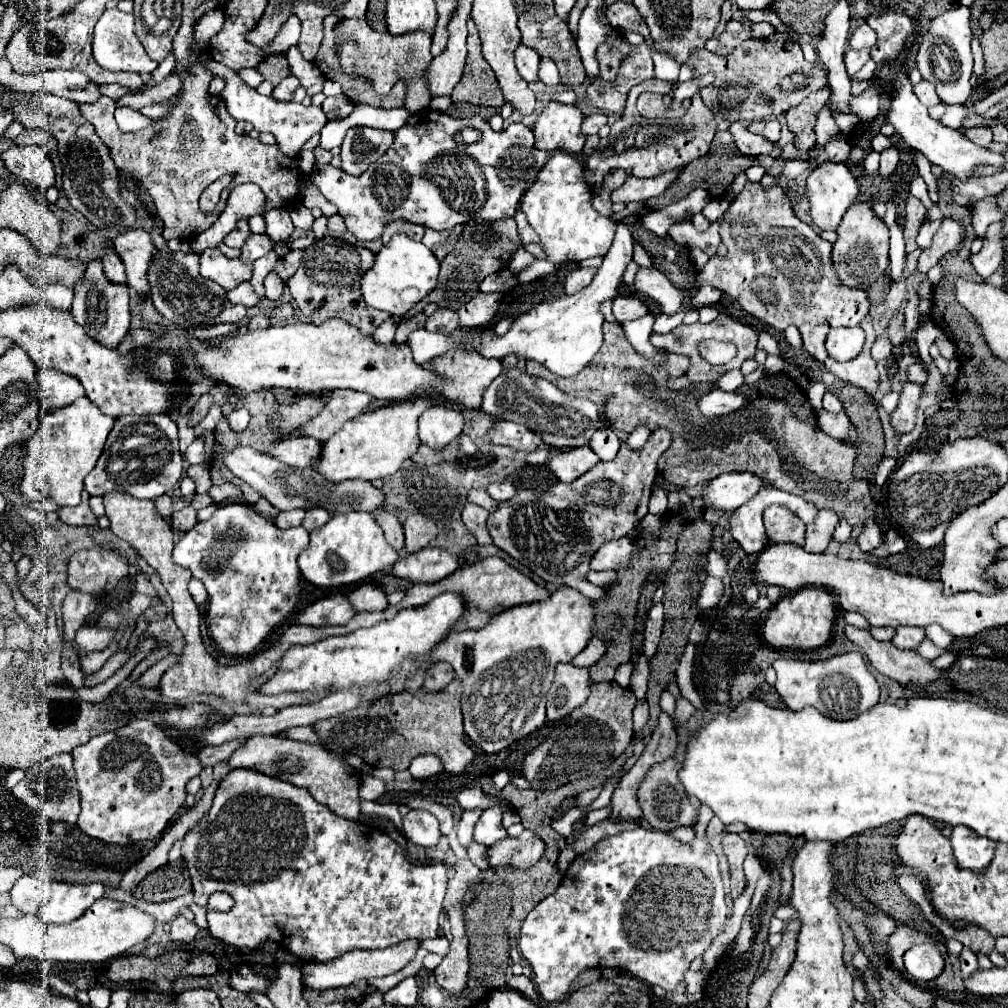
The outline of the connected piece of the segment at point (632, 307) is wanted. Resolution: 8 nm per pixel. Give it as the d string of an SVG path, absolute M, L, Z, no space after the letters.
M618 296L612 304L612 314L618 322L628 322L628 320L636 320L642 318L644 314L650 314L652 306L648 298L640 298L640 296Z

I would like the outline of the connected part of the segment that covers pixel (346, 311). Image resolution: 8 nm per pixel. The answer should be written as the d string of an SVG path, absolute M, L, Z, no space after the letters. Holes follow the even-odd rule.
M322 240L314 242L310 248L304 248L300 268L292 278L286 280L286 286L302 310L302 314L312 324L322 324L330 318L344 318L344 322L350 322L356 326L362 334L374 334L374 330L390 318L390 314L384 314L382 310L370 308L364 298L360 298L360 278L362 274L372 268L374 252L370 252L364 246L350 246L350 244L326 244ZM338 254L344 254L344 258L338 258Z

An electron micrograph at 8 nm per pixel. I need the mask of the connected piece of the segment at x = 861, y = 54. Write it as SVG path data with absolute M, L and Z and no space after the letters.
M848 48L846 56L844 56L844 64L846 64L848 74L854 76L868 60L870 60L870 48L864 48L864 50L852 50L852 48Z

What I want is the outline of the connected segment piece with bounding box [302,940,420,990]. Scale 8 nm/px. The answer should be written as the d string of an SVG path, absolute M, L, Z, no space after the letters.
M404 940L396 946L384 948L384 950L350 950L346 954L342 954L336 960L330 962L308 962L302 968L302 984L308 988L316 988L316 990L326 990L326 988L338 988L338 986L348 986L356 980L368 980L368 978L382 978L388 974L394 974L398 970L402 970L410 960L414 960L416 950L418 950L420 942L418 940Z

